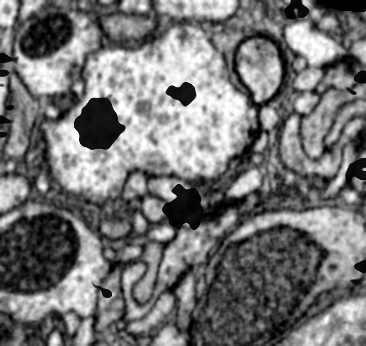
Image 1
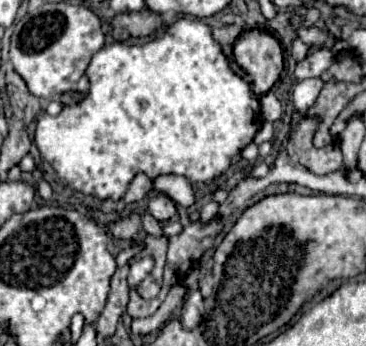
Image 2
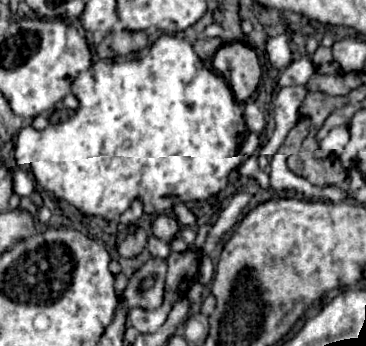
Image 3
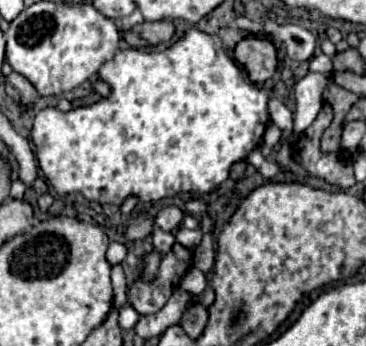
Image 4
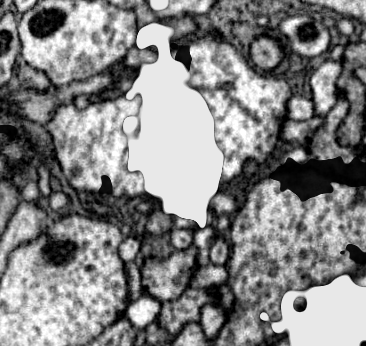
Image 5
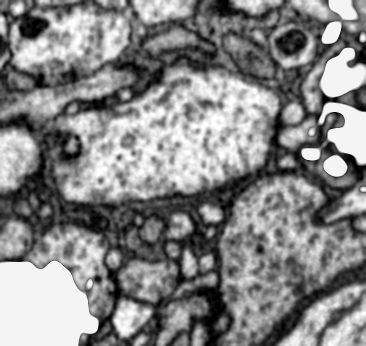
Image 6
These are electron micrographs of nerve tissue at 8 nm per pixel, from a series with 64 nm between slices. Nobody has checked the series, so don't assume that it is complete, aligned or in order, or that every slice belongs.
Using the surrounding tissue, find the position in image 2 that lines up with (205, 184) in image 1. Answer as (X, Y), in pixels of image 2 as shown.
(208, 176)

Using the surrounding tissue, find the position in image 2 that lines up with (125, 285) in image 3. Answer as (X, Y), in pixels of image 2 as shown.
(124, 269)

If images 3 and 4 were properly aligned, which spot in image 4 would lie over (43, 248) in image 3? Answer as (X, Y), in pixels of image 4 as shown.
(43, 229)

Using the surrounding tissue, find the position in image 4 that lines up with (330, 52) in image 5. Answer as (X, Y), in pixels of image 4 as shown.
(318, 60)

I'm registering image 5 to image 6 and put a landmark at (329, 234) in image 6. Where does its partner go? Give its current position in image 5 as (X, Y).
(343, 226)

